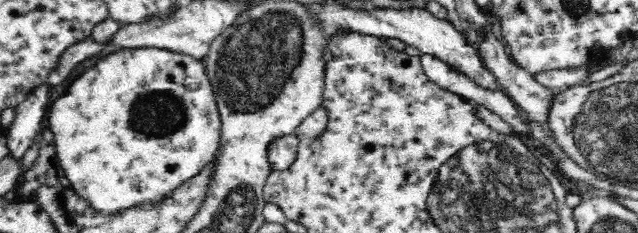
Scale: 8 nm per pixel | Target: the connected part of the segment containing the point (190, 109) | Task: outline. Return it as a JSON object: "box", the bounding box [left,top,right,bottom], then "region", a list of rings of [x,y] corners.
{"box":[47,46,223,213],"region":[[[136,46],[136,47],[122,47],[120,50],[115,50],[114,52],[109,53],[105,57],[97,61],[97,63],[89,68],[87,71],[84,71],[70,86],[65,95],[62,95],[59,99],[56,99],[49,112],[47,128],[49,128],[56,136],[56,148],[58,148],[58,156],[60,156],[60,165],[66,177],[72,183],[72,187],[76,189],[76,193],[84,197],[84,199],[90,201],[92,207],[96,208],[96,211],[100,210],[102,213],[118,213],[123,209],[134,207],[136,204],[149,201],[160,201],[167,193],[173,192],[180,184],[184,183],[186,180],[189,180],[192,176],[198,175],[204,166],[208,164],[209,161],[212,161],[214,156],[217,154],[220,148],[220,139],[221,139],[221,128],[223,122],[222,117],[217,105],[217,100],[215,99],[215,89],[212,86],[211,80],[208,78],[208,73],[206,72],[205,63],[198,57],[190,56],[189,54],[184,54],[183,52],[174,51],[168,48],[160,48],[158,46]]]}

